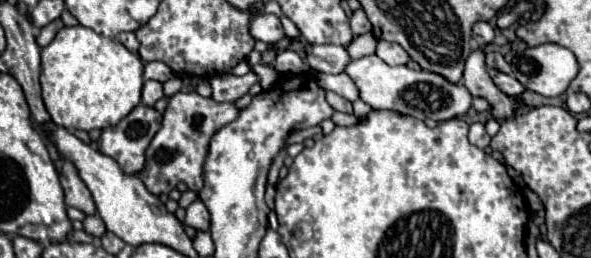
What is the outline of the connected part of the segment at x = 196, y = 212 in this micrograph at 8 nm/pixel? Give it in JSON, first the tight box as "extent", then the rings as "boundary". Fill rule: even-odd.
{"extent":[185,198,209,232],"boundary":[[[199,198],[189,204],[185,224],[195,230],[203,230],[203,232],[209,230],[209,212],[207,212],[207,206]]]}

